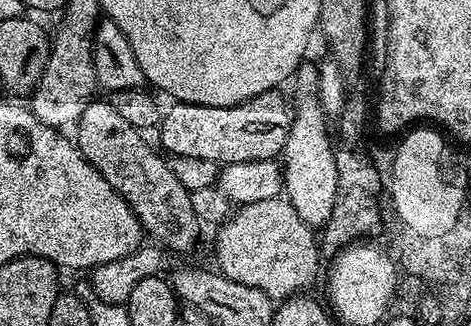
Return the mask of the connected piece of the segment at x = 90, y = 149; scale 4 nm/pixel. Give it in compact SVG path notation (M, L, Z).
M93 99L76 122L76 148L99 171L102 179L106 179L106 183L118 191L140 221L141 230L147 236L149 233L153 242L176 253L194 248L202 225L191 207L190 190L178 183L178 175L174 175L171 164L155 148L152 150L148 146L144 138L147 136L141 130L130 127L130 123L126 123L126 119L114 111L111 100L100 100Z

